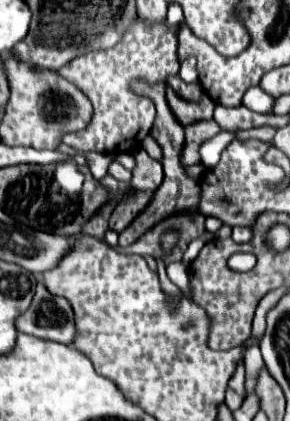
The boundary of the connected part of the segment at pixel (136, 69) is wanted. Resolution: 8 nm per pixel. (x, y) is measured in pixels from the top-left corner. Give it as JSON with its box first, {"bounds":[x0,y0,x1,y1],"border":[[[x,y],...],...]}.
{"bounds":[60,20,180,154],"border":[[[138,20],[134,26],[130,26],[130,30],[126,30],[122,44],[96,54],[84,54],[60,68],[60,74],[84,90],[94,106],[94,116],[88,128],[64,136],[64,144],[78,150],[94,150],[104,154],[132,154],[138,150],[140,142],[154,124],[156,106],[148,96],[136,94],[130,88],[130,82],[144,80],[148,84],[166,84],[168,76],[176,76],[180,72],[176,48],[176,34],[166,22],[148,26]]]}

